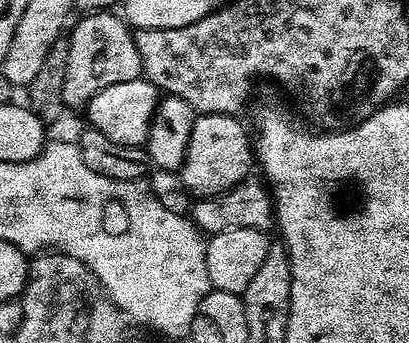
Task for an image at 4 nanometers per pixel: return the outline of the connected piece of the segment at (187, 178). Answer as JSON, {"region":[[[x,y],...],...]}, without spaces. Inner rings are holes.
{"region":[[[220,113],[199,114],[195,118],[180,172],[183,188],[191,196],[219,195],[251,178],[250,166],[255,166],[256,156],[251,134],[246,133],[246,127],[240,120]]]}

